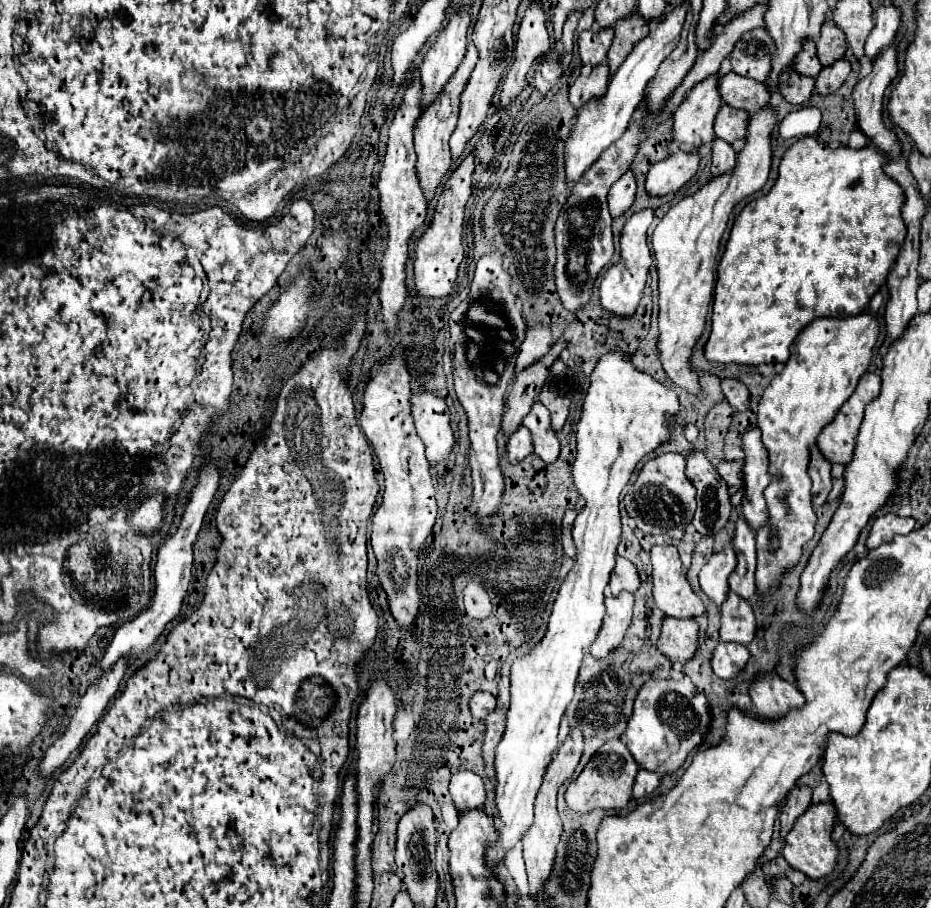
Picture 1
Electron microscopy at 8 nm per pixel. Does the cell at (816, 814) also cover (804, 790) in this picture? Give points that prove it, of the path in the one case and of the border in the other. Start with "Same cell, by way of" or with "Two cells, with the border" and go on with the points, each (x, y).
Two cells, with the border (781, 839), (785, 838), (785, 835), (793, 828), (795, 821), (805, 813), (808, 806), (812, 803)

